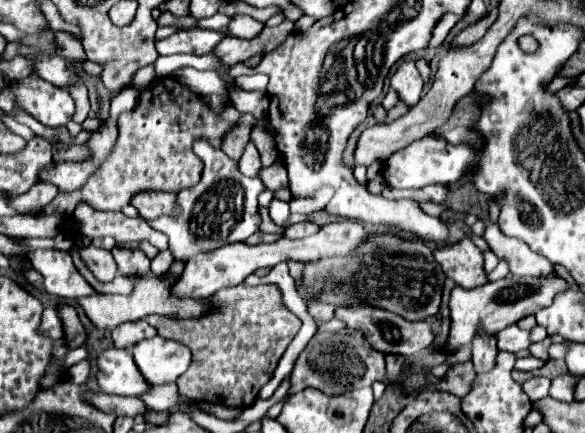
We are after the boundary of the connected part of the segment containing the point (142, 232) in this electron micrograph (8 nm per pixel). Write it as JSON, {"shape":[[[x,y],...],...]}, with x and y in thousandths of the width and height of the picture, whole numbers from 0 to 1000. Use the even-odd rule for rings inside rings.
{"shape":[[[137,471],[126,485],[123,508],[130,508],[137,517],[137,536],[154,550],[191,545],[198,559],[253,554],[270,577],[287,573],[284,545],[277,545],[277,536],[263,536],[243,503],[215,503],[212,494],[168,490],[150,471]]]}

